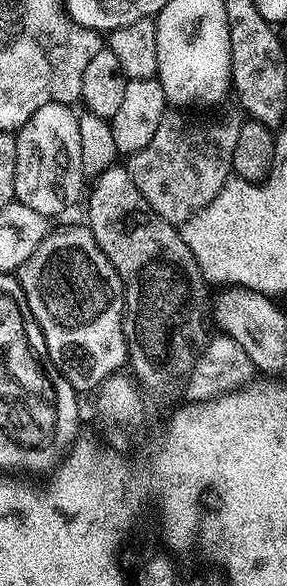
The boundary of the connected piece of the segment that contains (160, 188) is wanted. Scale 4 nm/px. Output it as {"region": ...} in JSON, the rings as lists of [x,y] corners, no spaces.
{"region":[[[178,110],[167,111],[152,134],[152,142],[144,150],[134,153],[124,167],[132,174],[136,190],[160,218],[175,226],[181,226],[192,214],[199,212],[232,176],[232,150],[236,150],[239,125],[193,124],[189,115]]]}

